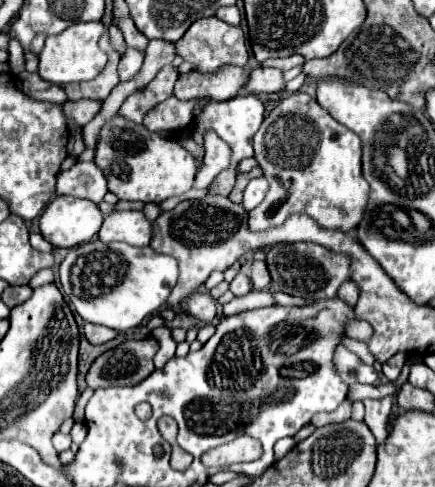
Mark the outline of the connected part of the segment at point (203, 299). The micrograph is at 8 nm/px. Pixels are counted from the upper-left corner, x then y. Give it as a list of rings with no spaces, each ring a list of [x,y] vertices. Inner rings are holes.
[[[196,292],[188,298],[188,314],[200,322],[212,322],[216,318],[216,300],[208,292]]]

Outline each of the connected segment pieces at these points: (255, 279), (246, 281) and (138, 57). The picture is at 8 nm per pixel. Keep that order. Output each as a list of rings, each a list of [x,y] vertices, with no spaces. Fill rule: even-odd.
[[[254,262],[252,264],[252,284],[256,290],[264,290],[270,284],[270,272],[266,262]]]
[[[236,274],[236,278],[230,282],[230,290],[234,292],[234,296],[248,294],[248,292],[252,290],[252,286],[250,286],[250,278],[244,276],[244,274]]]
[[[128,48],[128,54],[124,54],[124,58],[122,58],[120,64],[118,64],[120,80],[122,80],[122,82],[132,80],[132,78],[140,72],[140,68],[142,68],[142,60],[144,60],[144,54],[140,54],[138,50]]]

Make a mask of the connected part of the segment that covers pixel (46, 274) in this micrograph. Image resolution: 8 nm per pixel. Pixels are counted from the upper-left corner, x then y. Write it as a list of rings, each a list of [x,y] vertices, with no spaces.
[[[40,270],[40,272],[36,272],[34,274],[34,278],[30,280],[30,288],[38,288],[38,286],[42,286],[42,284],[48,284],[48,282],[52,282],[54,280],[54,276],[52,276],[52,270]]]

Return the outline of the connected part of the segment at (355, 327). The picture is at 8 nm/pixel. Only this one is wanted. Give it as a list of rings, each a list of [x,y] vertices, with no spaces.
[[[350,320],[346,324],[346,334],[350,338],[356,338],[356,340],[368,340],[372,336],[372,328],[364,322],[364,320]]]

